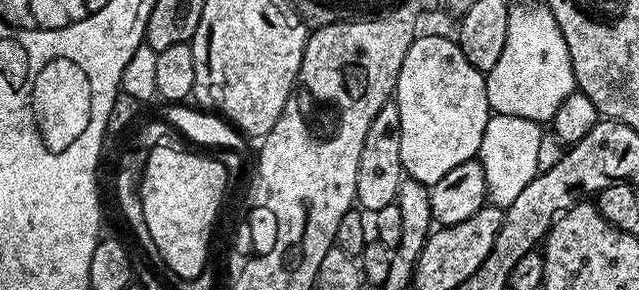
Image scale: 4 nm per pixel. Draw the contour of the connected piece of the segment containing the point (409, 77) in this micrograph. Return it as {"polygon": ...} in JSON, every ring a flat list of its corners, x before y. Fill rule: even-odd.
{"polygon":[[420,34,413,45,409,45,409,53,397,76,393,101,401,109,401,165,410,178,430,185,441,181,449,169,478,156,485,125,493,114,487,100,487,81,484,72,469,65,454,38]]}

